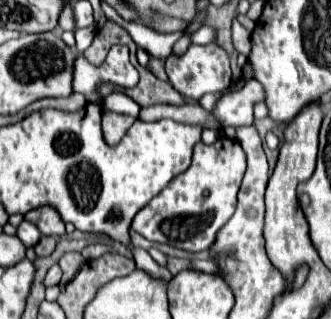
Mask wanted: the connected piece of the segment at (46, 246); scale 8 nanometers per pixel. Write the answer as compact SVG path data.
M42 236L40 238L40 242L36 244L36 256L38 258L44 258L44 256L50 256L52 252L54 252L54 248L56 248L56 238L52 238L52 236Z

